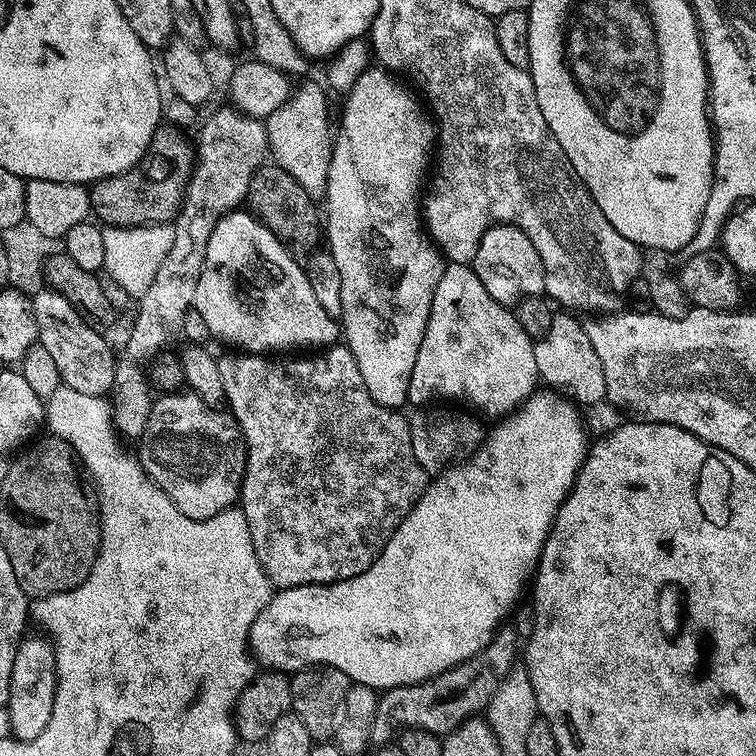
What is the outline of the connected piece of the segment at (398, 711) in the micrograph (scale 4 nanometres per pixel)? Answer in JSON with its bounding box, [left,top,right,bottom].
[376,626,518,734]

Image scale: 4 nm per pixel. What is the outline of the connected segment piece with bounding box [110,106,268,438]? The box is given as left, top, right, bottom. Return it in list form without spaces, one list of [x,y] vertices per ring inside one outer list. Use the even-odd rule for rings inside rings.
[[[225,106],[205,118],[200,128],[200,141],[195,141],[194,149],[195,167],[185,190],[184,203],[172,224],[174,242],[170,242],[170,250],[166,250],[166,258],[162,258],[162,266],[158,266],[158,274],[154,274],[150,290],[139,297],[140,309],[136,312],[128,345],[124,348],[124,356],[128,360],[121,359],[114,374],[110,393],[112,419],[117,431],[126,438],[138,438],[144,433],[154,399],[154,392],[139,360],[150,360],[167,345],[164,343],[175,332],[177,335],[183,329],[186,310],[194,306],[194,290],[198,290],[198,278],[206,262],[210,234],[214,234],[214,226],[218,226],[223,216],[237,211],[247,201],[250,182],[266,160],[268,135],[264,133],[261,121]]]

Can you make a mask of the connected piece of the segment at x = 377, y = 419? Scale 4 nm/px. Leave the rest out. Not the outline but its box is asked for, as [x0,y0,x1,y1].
[216,346,430,589]

